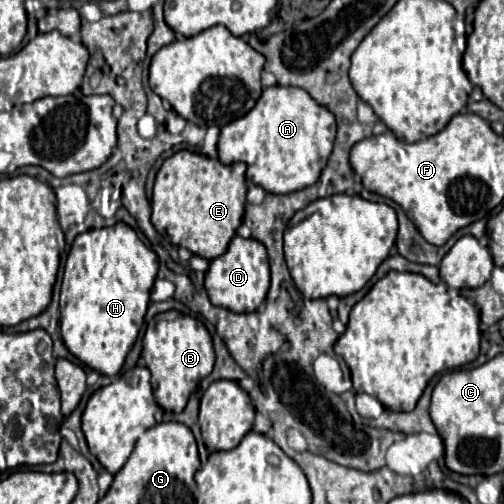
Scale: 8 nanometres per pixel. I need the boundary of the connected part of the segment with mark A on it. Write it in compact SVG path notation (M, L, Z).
M272 86L272 88L264 88L260 100L246 116L234 120L232 124L226 124L220 130L218 158L226 166L234 162L244 162L248 166L246 178L262 186L266 192L290 194L316 184L332 154L334 136L336 136L336 118L332 116L332 112L328 112L328 108L316 104L316 100L312 100L312 96L308 96L308 92L304 92L302 88Z

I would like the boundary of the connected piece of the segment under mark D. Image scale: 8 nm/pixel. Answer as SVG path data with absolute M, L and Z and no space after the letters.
M234 236L226 254L210 262L206 272L206 292L214 306L228 308L232 312L254 312L266 300L270 288L270 266L264 244L254 238Z

